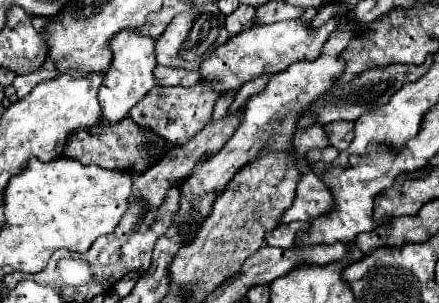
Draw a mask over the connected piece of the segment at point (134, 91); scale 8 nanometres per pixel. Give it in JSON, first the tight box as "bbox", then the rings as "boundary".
{"bbox":[99,29,157,123],"boundary":[[[123,29],[111,39],[109,47],[113,51],[113,63],[105,71],[105,81],[99,87],[99,103],[103,119],[107,119],[109,123],[117,123],[125,119],[131,107],[135,107],[135,103],[143,99],[145,93],[151,91],[151,87],[155,85],[155,75],[153,75],[157,65],[155,39],[141,35],[139,29]]]}

